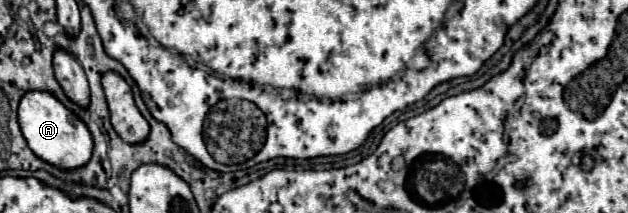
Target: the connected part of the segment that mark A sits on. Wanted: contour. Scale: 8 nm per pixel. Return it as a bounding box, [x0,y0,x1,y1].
[18,90,92,170]

